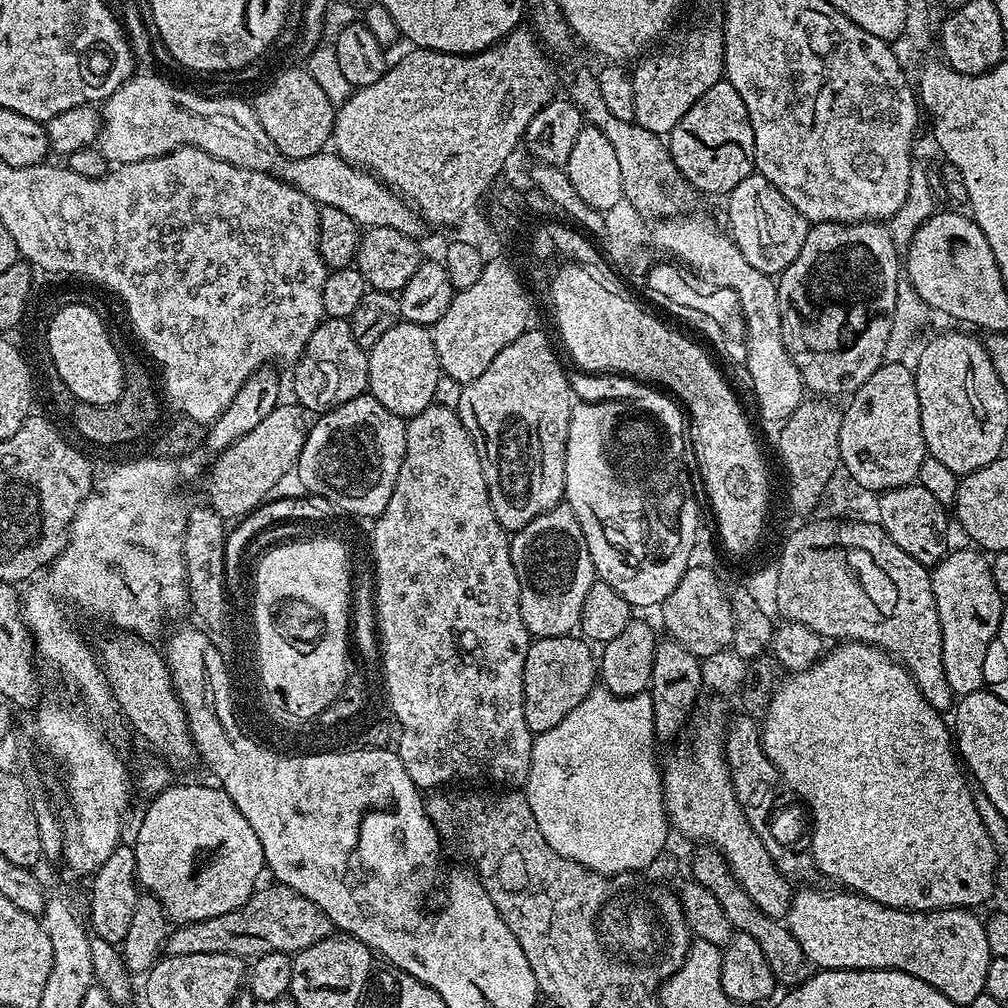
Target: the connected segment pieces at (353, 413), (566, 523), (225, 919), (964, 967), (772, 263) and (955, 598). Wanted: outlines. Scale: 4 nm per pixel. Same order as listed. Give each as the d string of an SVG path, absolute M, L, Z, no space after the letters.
M365 394L338 406L334 410L315 417L316 425L307 429L302 446L302 454L294 469L294 476L300 479L305 493L329 500L337 504L352 518L375 518L386 510L386 502L390 502L390 494L396 485L398 470L402 466L402 458L406 454L406 420L382 406L370 394Z
M566 502L554 505L546 514L538 514L534 522L526 522L526 526L511 537L510 543L520 587L522 622L528 628L529 637L575 633L580 626L582 602L598 577L574 510L570 510Z
M272 882L269 885L269 888L257 887L245 904L226 914L218 914L218 918L176 924L168 934L167 955L230 954L255 958L271 952L295 954L333 935L331 922L314 902L310 902L310 898L302 898L302 894L290 890L285 884Z
M851 890L836 891L840 892L797 891L792 897L792 905L786 917L789 930L794 934L794 938L798 938L798 946L802 946L806 958L811 960L817 969L851 968L853 970L867 970L869 968L889 968L895 972L905 972L922 982L926 982L930 986L934 986L934 990L946 994L946 998L950 998L950 1002L954 1002L957 1006L967 1006L970 1002L974 1002L974 998L978 998L978 994L984 992L984 987L986 986L986 966L990 966L993 955L990 946L986 943L986 930L984 929L983 919L979 915L976 917L977 913L975 911L963 908L941 908L931 912L910 912L903 908L882 906L878 902L874 902L870 898L861 896Z
M753 174L742 178L742 182L728 193L726 203L727 231L754 270L779 274L798 258L798 250L802 250L802 242L806 242L810 221L794 210L794 206L790 206L788 199L765 176Z
M975 547L949 551L939 564L931 569L934 602L938 606L938 622L942 626L942 667L946 669L946 682L958 698L974 694L985 687L984 663L988 660L988 651L994 648L998 640L1002 610L1006 606L1005 597L994 586L992 565L989 557Z

